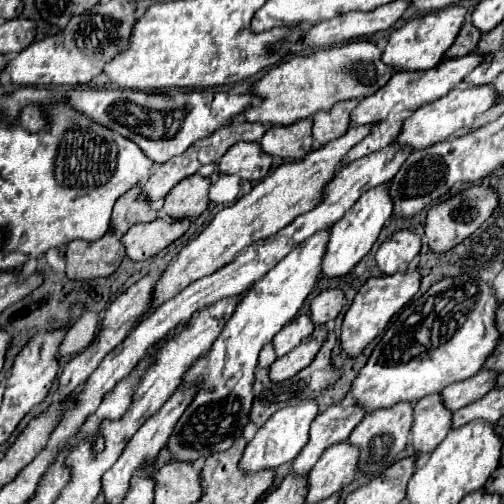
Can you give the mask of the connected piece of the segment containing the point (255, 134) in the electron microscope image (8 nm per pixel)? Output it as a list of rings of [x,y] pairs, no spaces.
[[[242,120],[230,124],[228,128],[220,128],[220,132],[214,132],[212,136],[208,136],[208,140],[198,140],[196,144],[192,144],[192,148],[188,148],[188,150],[182,152],[180,156],[174,156],[172,160],[160,164],[160,168],[148,178],[148,182],[142,184],[142,194],[140,194],[140,198],[146,200],[146,202],[150,202],[150,204],[154,204],[156,200],[164,198],[180,180],[184,180],[184,178],[196,174],[196,170],[198,170],[200,166],[210,164],[210,162],[218,164],[220,158],[226,154],[226,150],[228,150],[230,146],[234,146],[236,142],[240,142],[240,140],[244,140],[244,142],[258,142],[258,140],[264,136],[266,130],[268,130],[268,126],[264,126],[264,124],[260,124],[260,122],[242,122]]]

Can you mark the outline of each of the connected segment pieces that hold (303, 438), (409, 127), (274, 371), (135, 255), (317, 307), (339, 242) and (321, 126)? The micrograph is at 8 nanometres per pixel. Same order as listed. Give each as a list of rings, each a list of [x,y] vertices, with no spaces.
[[[306,400],[300,406],[286,406],[284,410],[278,410],[264,426],[258,428],[254,438],[248,440],[242,458],[238,462],[238,468],[244,474],[254,474],[260,470],[274,470],[286,462],[292,462],[308,442],[308,428],[310,422],[316,418],[316,414],[318,414],[318,406],[312,400]]]
[[[490,84],[458,86],[452,92],[448,92],[446,96],[442,96],[440,100],[420,108],[420,112],[416,112],[416,116],[410,116],[404,122],[404,128],[402,128],[400,136],[396,138],[396,142],[398,144],[410,144],[416,150],[416,148],[426,148],[426,146],[432,146],[436,142],[448,140],[460,128],[472,126],[480,114],[484,114],[486,110],[490,110],[496,104],[496,100],[498,100],[498,92]]]
[[[314,330],[314,334],[308,336],[308,340],[302,340],[300,346],[296,346],[296,350],[288,352],[282,358],[276,358],[270,366],[270,380],[282,382],[298,374],[302,368],[306,368],[314,360],[324,338],[326,338],[326,330]]]
[[[156,218],[148,224],[134,224],[132,230],[124,234],[122,244],[126,246],[128,258],[132,258],[134,262],[142,262],[164,250],[174,240],[178,240],[188,230],[188,226],[188,218]]]
[[[324,290],[320,292],[312,304],[310,304],[310,318],[316,326],[328,322],[328,320],[334,320],[340,310],[342,310],[342,292],[340,290]]]
[[[380,184],[378,188],[370,188],[332,228],[326,244],[326,252],[322,256],[322,278],[340,278],[348,274],[372,248],[376,242],[384,222],[392,216],[392,200],[388,196],[388,186]]]
[[[344,100],[338,102],[328,112],[316,112],[314,114],[314,138],[320,144],[328,144],[350,128],[350,112],[358,106],[358,100]]]

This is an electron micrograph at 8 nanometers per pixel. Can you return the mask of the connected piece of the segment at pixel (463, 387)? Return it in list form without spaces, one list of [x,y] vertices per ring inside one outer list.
[[[480,370],[476,376],[466,378],[462,382],[456,382],[448,388],[444,388],[440,392],[440,398],[444,402],[444,406],[452,412],[480,400],[486,392],[490,392],[496,384],[496,372],[488,372],[488,370]]]

